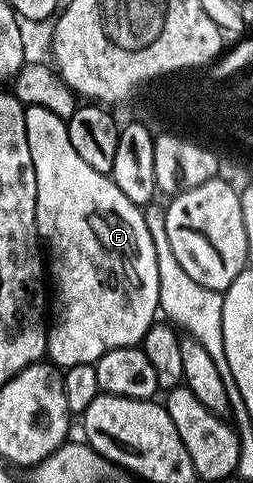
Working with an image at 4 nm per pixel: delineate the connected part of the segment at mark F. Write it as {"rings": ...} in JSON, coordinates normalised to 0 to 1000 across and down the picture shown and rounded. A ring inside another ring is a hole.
{"rings":[[[115,217],[95,224],[99,238],[99,280],[115,288],[115,321],[130,329],[130,354],[146,362],[146,478],[154,497],[178,509],[178,532],[194,542],[194,598],[209,609],[209,663],[198,667],[186,685],[186,739],[198,754],[261,768],[273,760],[308,756],[372,756],[399,735],[431,727],[462,727],[462,718],[510,718],[514,714],[561,716],[573,694],[597,683],[597,675],[617,671],[621,650],[632,646],[625,623],[625,565],[621,565],[621,522],[609,518],[605,489],[573,470],[565,435],[545,424],[530,424],[447,379],[447,371],[399,354],[368,354],[320,321],[289,306],[289,294],[273,290],[261,248],[229,244],[225,238],[194,230],[182,222]]]}

